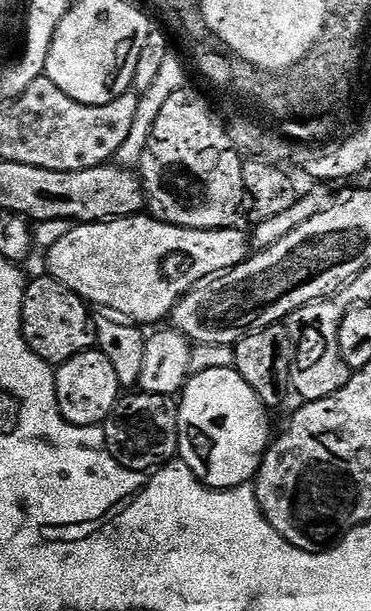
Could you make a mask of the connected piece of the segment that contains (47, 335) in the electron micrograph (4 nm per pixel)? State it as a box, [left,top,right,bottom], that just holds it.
[21,274,96,366]

